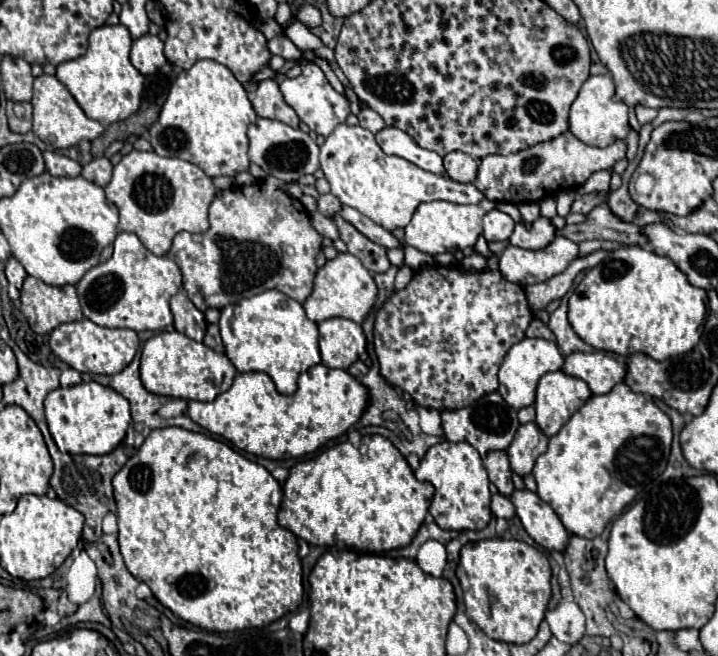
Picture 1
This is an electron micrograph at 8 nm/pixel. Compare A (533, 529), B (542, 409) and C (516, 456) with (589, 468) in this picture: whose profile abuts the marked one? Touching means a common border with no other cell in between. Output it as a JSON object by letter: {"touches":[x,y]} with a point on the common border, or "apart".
{"A":{"touches":[553,512]},"B":{"touches":[571,416]},"C":{"touches":[539,455]}}

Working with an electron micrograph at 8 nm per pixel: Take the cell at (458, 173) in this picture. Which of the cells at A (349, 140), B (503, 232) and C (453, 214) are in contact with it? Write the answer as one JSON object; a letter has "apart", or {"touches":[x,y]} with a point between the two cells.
{"A":{"touches":[457,180]},"B":"apart","C":"apart"}

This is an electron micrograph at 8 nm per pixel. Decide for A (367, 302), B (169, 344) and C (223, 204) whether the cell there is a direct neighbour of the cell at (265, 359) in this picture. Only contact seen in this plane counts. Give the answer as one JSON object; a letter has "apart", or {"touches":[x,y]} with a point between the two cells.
{"A":{"touches":[307,315]},"B":{"touches":[231,362]},"C":{"touches":[262,292]}}

